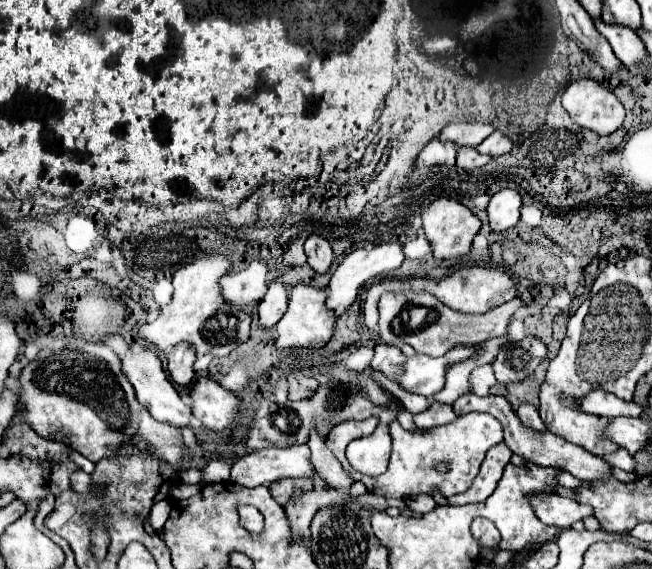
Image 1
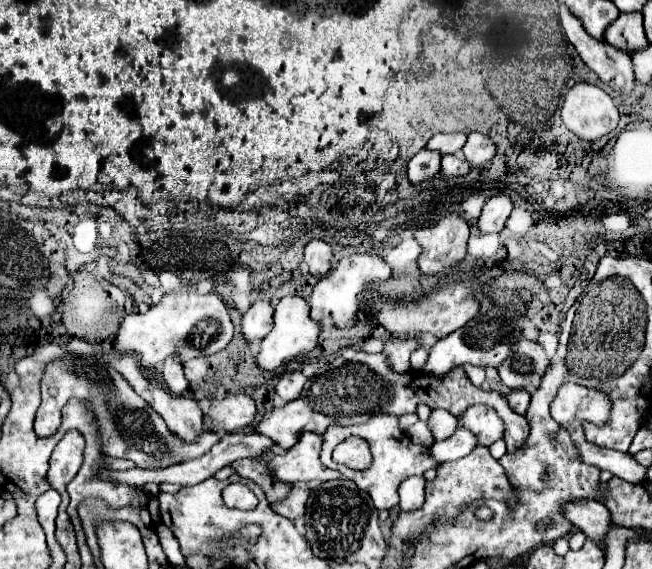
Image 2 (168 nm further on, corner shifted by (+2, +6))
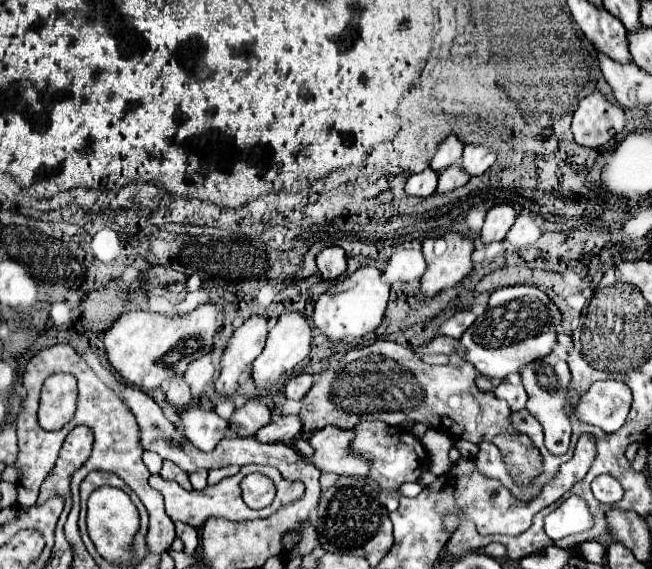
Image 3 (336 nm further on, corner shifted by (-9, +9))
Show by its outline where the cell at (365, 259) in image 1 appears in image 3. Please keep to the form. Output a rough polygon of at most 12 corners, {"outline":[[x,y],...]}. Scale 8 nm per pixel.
{"outline":[[359,267],[317,299],[313,323],[331,341],[379,327],[391,287]]}

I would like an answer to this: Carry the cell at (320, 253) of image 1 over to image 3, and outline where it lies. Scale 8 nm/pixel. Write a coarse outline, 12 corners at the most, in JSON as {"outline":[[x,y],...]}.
{"outline":[[337,245],[317,255],[323,279],[339,279],[347,269],[345,251]]}

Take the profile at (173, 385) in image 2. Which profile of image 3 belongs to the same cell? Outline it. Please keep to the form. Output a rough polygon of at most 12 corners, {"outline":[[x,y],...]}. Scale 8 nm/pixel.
{"outline":[[183,375],[171,379],[167,401],[179,409],[191,403]]}

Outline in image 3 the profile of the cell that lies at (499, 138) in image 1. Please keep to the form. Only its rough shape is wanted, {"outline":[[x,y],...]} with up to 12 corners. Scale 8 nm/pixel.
{"outline":[[465,145],[463,169],[483,175],[497,159],[485,145]]}

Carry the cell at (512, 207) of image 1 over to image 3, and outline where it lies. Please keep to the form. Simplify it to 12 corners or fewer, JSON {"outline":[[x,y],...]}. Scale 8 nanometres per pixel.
{"outline":[[513,205],[491,207],[481,239],[485,243],[505,239],[517,219]]}

